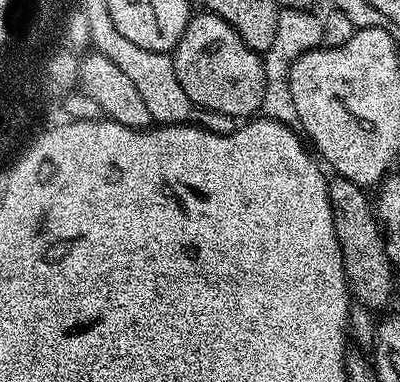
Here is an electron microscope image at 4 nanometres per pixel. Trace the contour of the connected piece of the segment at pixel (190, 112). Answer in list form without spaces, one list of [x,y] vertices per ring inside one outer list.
[[[94,23],[94,30],[88,33],[88,39],[94,42],[93,50],[108,57],[108,61],[113,61],[136,84],[140,98],[155,124],[189,124],[193,120],[190,118],[196,114],[194,102],[190,100],[188,93],[184,93],[180,81],[176,81],[174,61],[169,54],[155,53],[140,49],[140,45],[132,45],[132,41],[128,41],[128,37],[124,37],[114,23]]]

